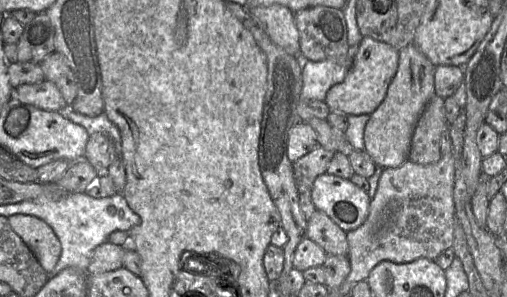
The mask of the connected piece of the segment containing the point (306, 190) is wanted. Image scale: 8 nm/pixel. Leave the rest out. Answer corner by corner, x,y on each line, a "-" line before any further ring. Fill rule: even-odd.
317,145
312,151
293,162
293,175
295,178
300,208
308,221
316,210
311,190
317,176
327,172
327,167
335,152
326,150

